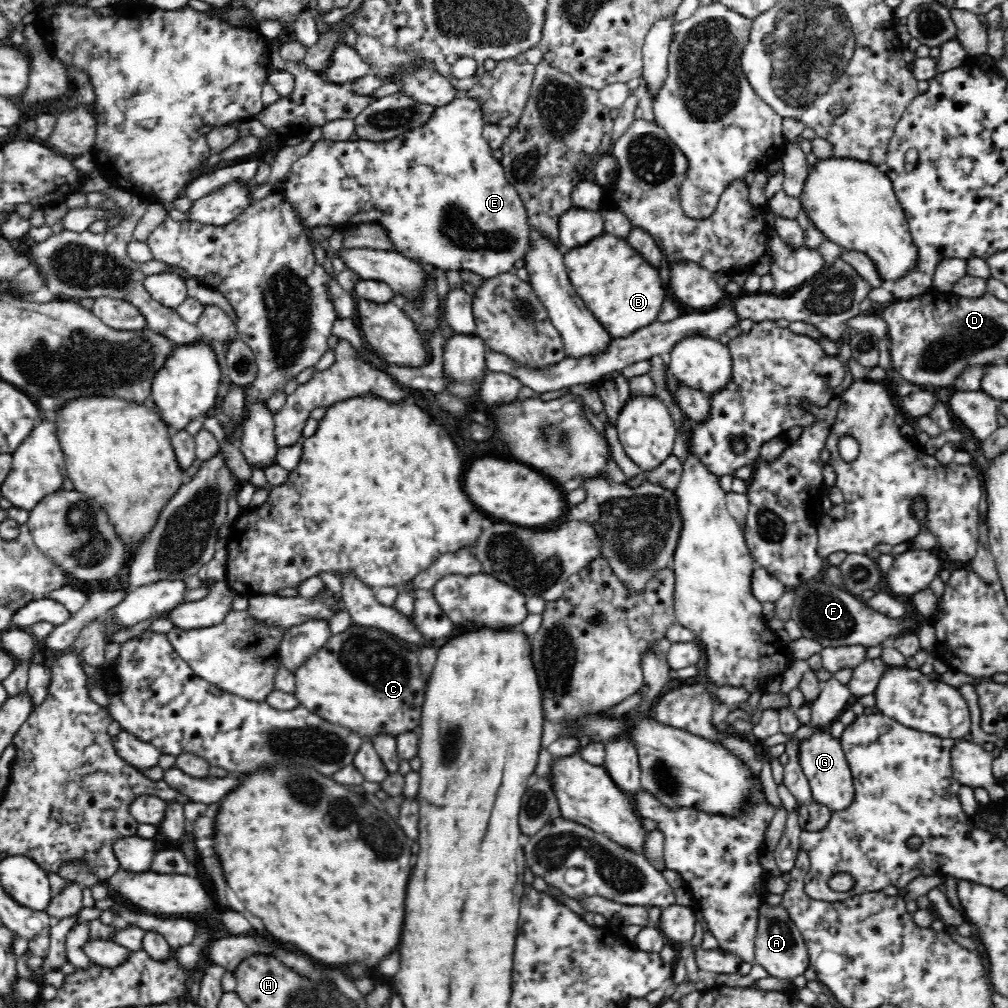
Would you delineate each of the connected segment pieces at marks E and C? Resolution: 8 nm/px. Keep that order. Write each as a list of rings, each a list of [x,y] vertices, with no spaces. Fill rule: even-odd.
[[[458,91],[457,96],[450,104],[434,107],[432,118],[424,126],[414,128],[410,132],[404,132],[404,134],[400,134],[396,138],[382,140],[380,143],[360,139],[332,142],[322,138],[320,141],[316,141],[306,156],[300,157],[292,163],[289,172],[283,179],[281,192],[298,210],[302,220],[311,228],[319,226],[336,228],[337,226],[349,227],[360,223],[376,223],[380,228],[387,231],[387,236],[394,243],[394,247],[397,248],[396,252],[414,262],[427,263],[446,272],[450,270],[459,272],[467,270],[474,274],[482,275],[484,279],[506,274],[506,272],[510,272],[512,268],[515,268],[515,263],[518,260],[526,258],[526,252],[530,250],[532,229],[528,225],[524,203],[522,203],[518,192],[514,189],[514,185],[510,184],[510,181],[505,177],[505,169],[500,164],[500,161],[492,155],[493,148],[490,148],[483,136],[485,124],[481,104],[477,100],[465,96],[464,92]]]
[[[350,625],[343,632],[332,634],[322,648],[298,666],[294,677],[296,690],[293,694],[301,706],[327,722],[356,732],[362,738],[371,739],[380,734],[396,737],[404,732],[419,731],[427,690],[427,678],[422,674],[419,651],[389,632],[374,627]]]

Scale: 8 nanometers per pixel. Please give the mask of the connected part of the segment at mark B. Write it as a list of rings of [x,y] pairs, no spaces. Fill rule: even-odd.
[[[604,232],[585,245],[569,249],[563,256],[566,271],[570,282],[574,285],[574,290],[612,338],[628,337],[640,328],[646,328],[646,326],[657,322],[656,318],[658,318],[662,304],[664,304],[667,287],[660,279],[659,270],[653,268],[650,262],[643,258],[635,248],[632,248],[627,240]]]

